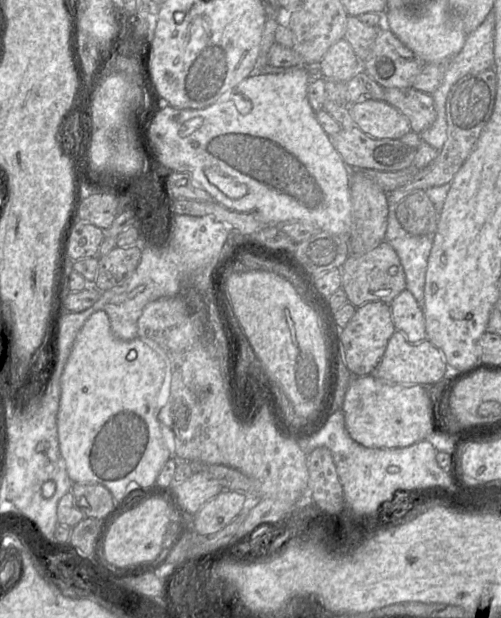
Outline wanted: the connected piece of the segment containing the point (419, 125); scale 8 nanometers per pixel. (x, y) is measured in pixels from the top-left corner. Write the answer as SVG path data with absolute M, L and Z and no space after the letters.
M384 88L384 101L397 108L409 121L411 131L422 133L436 118L431 94L411 88Z

